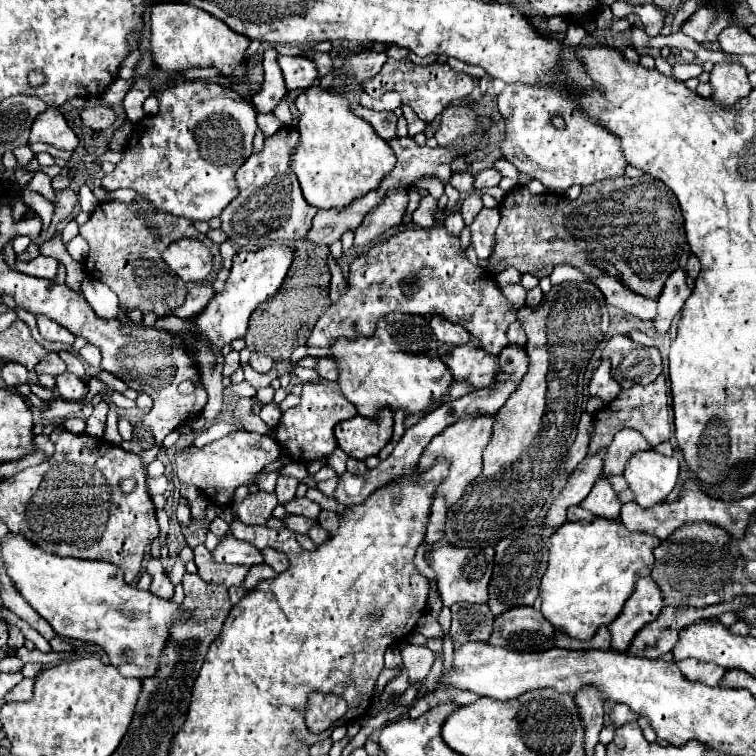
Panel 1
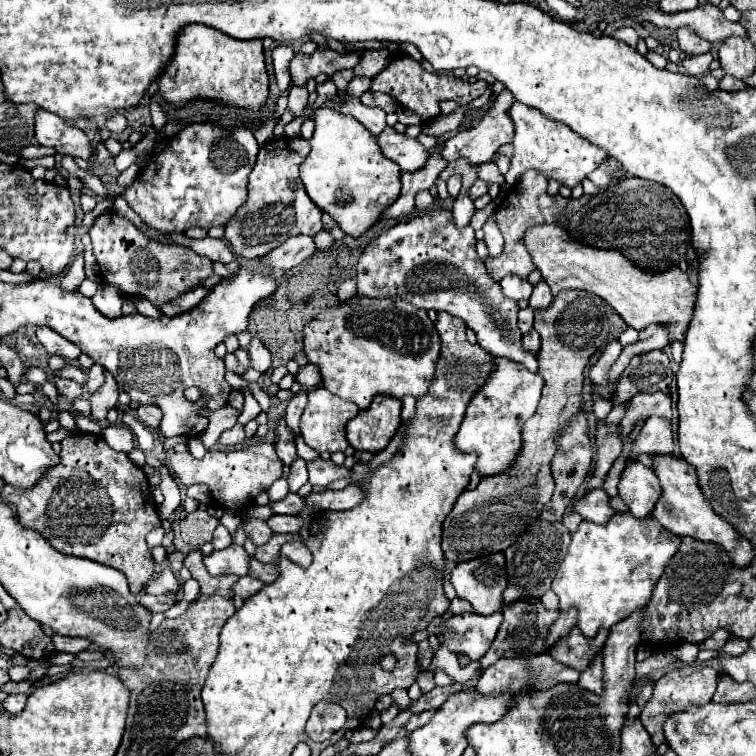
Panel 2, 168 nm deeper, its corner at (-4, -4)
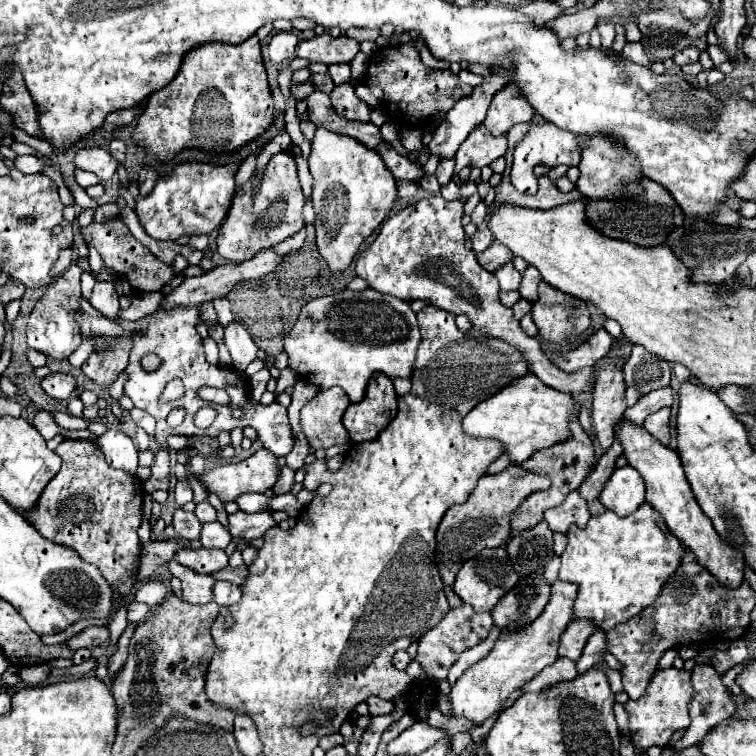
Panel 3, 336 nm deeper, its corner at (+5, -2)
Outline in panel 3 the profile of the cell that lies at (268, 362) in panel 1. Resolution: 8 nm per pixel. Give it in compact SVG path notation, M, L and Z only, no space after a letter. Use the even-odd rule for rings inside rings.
M231 322L229 326L225 326L223 340L225 340L225 346L229 348L229 354L233 358L233 366L237 370L245 370L247 364L257 358L255 342L239 322Z

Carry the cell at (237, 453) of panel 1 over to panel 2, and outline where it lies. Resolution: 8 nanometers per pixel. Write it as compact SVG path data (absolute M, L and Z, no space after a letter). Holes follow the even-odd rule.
M268 442L244 446L240 450L208 450L202 460L196 460L190 452L176 452L170 458L170 468L178 482L182 482L186 488L192 484L206 484L214 502L230 512L238 512L282 476L282 462L274 450L274 444Z

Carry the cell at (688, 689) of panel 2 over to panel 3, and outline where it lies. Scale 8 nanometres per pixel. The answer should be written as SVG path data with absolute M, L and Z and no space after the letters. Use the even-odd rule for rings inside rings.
M667 668L667 670L655 672L645 694L639 700L629 700L625 704L625 712L629 714L629 730L631 730L633 744L643 752L651 746L659 746L659 748L667 746L675 730L689 726L687 706L689 706L691 698L693 698L693 688L691 688L689 672L677 670L677 668Z

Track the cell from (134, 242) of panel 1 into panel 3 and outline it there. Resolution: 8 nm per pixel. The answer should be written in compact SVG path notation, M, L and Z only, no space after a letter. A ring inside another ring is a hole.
M113 218L113 220L107 220L107 222L103 222L103 224L95 224L95 222L93 222L93 224L85 226L85 228L81 228L81 232L83 232L85 238L91 238L91 244L93 244L95 250L101 254L105 266L109 266L109 268L113 268L117 274L125 276L125 278L129 280L129 284L131 284L137 292L155 292L155 290L161 290L173 276L181 274L181 272L189 266L189 262L187 262L183 256L177 256L173 268L171 268L171 266L165 266L165 264L163 264L161 260L157 260L143 244L139 244L139 242L131 236L127 224L125 224L121 218Z

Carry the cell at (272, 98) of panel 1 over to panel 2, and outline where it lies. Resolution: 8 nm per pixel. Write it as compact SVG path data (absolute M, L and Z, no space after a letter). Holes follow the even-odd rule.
M280 44L274 48L272 58L274 58L274 74L276 74L276 82L280 92L286 92L290 86L290 72L288 72L288 64L294 56L294 48L288 44Z

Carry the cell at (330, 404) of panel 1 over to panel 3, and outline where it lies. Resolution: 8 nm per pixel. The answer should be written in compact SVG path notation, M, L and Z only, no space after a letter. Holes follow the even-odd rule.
M341 388L319 390L319 394L307 402L301 410L301 426L313 448L331 448L349 442L349 432L341 422L349 404Z

